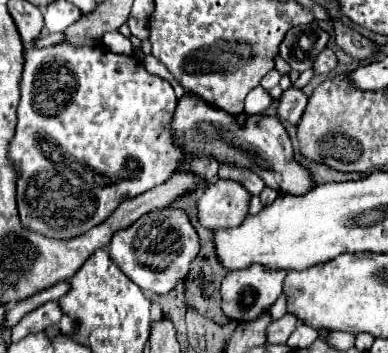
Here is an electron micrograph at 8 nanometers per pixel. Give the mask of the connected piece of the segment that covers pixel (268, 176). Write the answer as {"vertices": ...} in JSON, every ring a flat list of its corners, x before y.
{"vertices":[[184,94,184,98,176,106,172,128,176,132,176,142,184,148,182,164,186,164,186,158,188,154,192,154,192,150,204,150,204,154,216,154,218,162,228,160,230,164,256,172,268,188,274,188,280,194,302,196,314,188,312,174,296,162,292,142,288,140,288,134,280,120,274,116,248,116,246,124,238,126,234,116,230,116,228,112,208,106,198,96]]}

